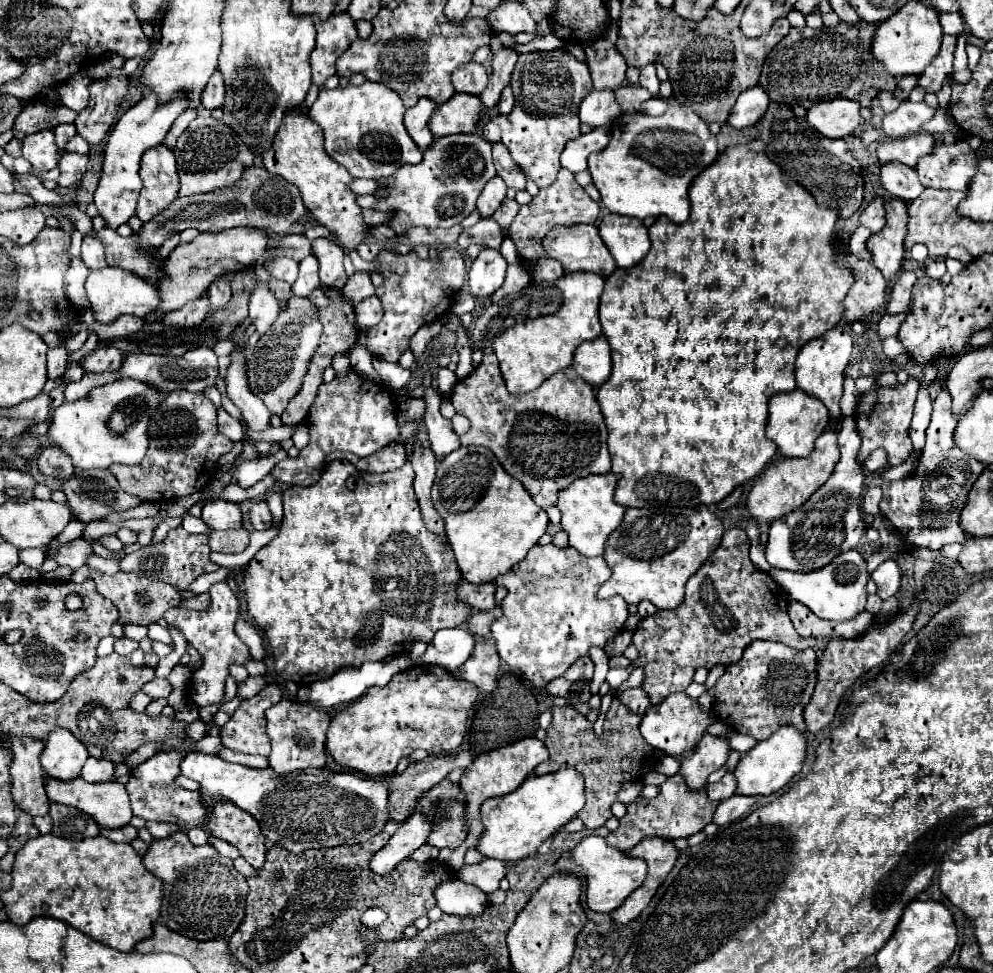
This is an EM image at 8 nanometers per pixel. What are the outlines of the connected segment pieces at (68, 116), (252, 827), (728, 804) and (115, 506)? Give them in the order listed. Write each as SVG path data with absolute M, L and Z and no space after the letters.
M29 103L21 109L21 113L15 117L15 131L23 131L25 135L43 131L43 129L53 129L59 123L73 123L77 119L77 113L67 109L67 107L55 107L49 109L43 103Z
M217 799L207 815L207 827L213 837L235 845L241 851L241 857L253 867L259 869L265 863L267 849L259 823L237 805Z
M733 795L725 801L721 801L713 815L713 823L725 825L735 819L741 819L755 805L755 801L757 801L757 797L743 797L743 795Z
M109 469L77 471L71 479L65 481L63 493L67 495L67 505L69 505L71 513L75 515L75 519L79 519L83 523L103 521L109 513L119 513L119 511L125 511L125 509L131 509L131 507L141 505L141 499L139 497L133 497L133 495L121 491L117 479L113 477L113 473Z

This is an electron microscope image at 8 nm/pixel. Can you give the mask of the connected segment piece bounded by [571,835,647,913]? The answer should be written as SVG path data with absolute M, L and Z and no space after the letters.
M589 835L585 837L571 853L571 857L581 865L583 875L589 879L587 883L587 897L589 905L597 913L613 913L643 881L647 875L647 863L643 859L629 857L627 853L613 849L605 843L603 837Z

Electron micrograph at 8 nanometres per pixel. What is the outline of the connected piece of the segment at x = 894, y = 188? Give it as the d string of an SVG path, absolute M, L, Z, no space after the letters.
M897 161L881 165L881 185L889 195L895 195L907 203L913 201L925 189L917 177L917 171Z

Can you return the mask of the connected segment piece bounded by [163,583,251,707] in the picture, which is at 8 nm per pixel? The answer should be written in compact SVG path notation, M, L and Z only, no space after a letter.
M215 583L209 589L209 593L211 593L211 605L205 611L177 607L177 609L169 609L163 615L167 619L167 623L175 625L185 635L185 639L201 655L201 665L193 671L191 683L189 683L189 689L187 689L189 699L197 707L221 703L223 701L225 679L229 677L229 667L231 665L247 665L249 659L251 659L249 647L233 631L233 623L235 623L235 619L239 615L239 601L237 601L237 597L233 595L233 591L229 589L227 583Z

